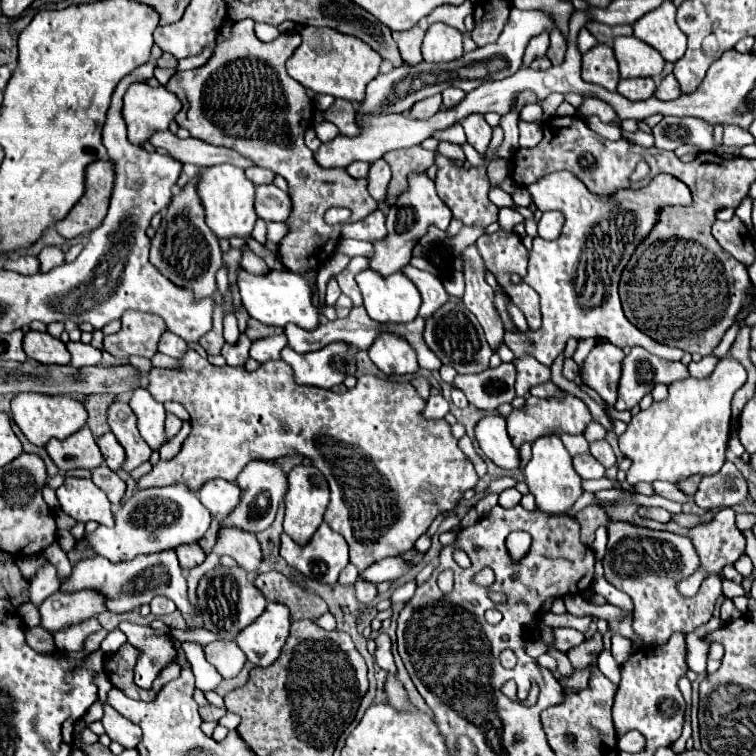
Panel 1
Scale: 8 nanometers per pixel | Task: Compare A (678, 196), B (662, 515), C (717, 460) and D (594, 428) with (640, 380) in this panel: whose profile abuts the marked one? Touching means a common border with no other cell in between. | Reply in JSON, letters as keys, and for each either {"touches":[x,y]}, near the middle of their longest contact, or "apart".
{"A":{"touches":[654,354]},"B":"apart","C":{"touches":[679,380]},"D":"apart"}

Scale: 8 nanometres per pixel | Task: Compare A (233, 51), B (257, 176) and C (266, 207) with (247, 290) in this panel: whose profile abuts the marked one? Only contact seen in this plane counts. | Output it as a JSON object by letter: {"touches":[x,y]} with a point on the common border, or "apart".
{"A":{"touches":[299,273]},"B":"apart","C":"apart"}

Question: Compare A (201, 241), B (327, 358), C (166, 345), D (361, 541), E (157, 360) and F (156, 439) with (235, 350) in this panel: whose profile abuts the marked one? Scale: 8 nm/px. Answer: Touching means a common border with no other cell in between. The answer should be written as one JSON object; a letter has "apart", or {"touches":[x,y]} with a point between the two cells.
{"A":"apart","B":"apart","C":"apart","D":{"touches":[235,366]},"E":"apart","F":"apart"}

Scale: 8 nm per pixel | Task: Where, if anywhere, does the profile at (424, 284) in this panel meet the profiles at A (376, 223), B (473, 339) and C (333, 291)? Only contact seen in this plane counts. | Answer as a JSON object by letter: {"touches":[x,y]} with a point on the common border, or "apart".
{"A":"apart","B":{"touches":[437,309]},"C":"apart"}

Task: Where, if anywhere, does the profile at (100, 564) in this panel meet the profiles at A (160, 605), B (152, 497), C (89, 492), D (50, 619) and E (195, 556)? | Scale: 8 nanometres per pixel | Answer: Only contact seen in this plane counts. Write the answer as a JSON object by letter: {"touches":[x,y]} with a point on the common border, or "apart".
{"A":{"touches":[167,597]},"B":{"touches":[134,557]},"C":"apart","D":{"touches":[84,589]},"E":{"touches":[178,560]}}

